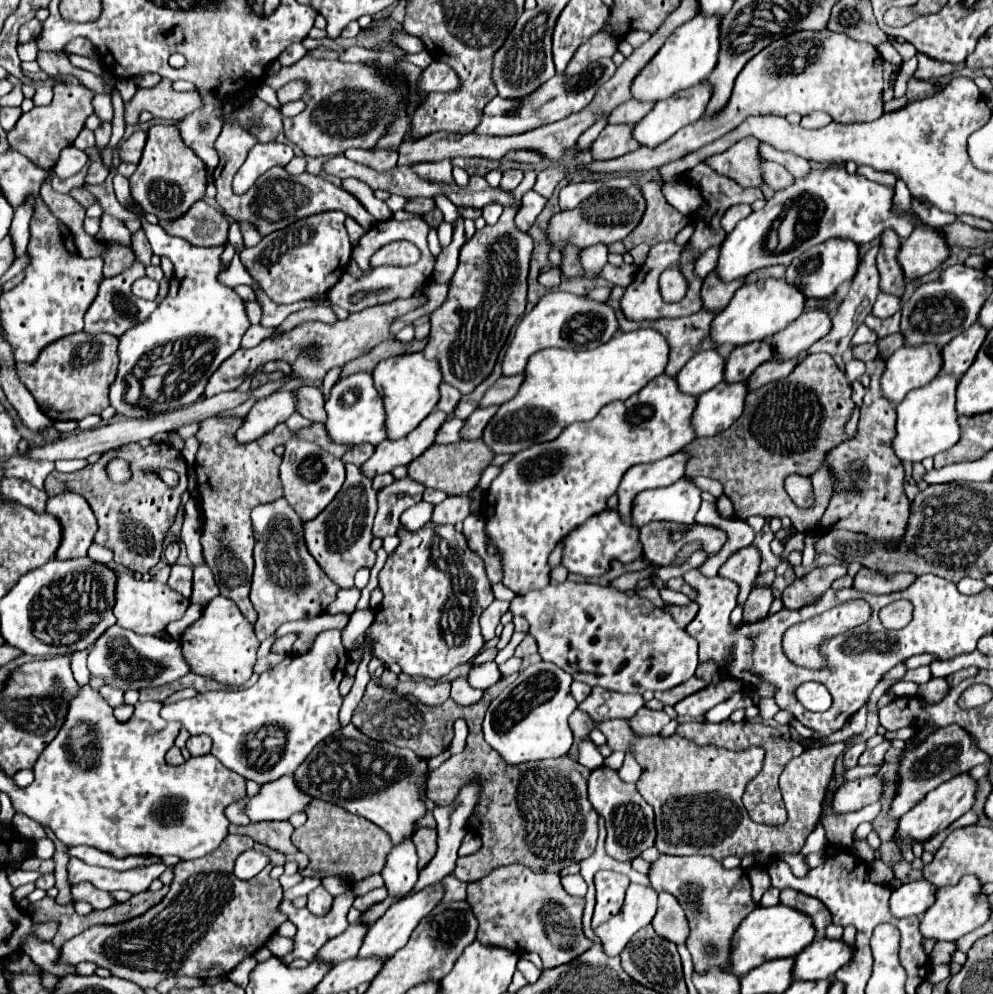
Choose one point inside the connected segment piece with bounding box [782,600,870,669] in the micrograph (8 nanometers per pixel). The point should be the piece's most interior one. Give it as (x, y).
(801, 642)

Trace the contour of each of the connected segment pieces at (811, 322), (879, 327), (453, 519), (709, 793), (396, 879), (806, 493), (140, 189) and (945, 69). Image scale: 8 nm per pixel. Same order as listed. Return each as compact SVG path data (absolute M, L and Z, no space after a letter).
M812 310L798 316L790 326L774 334L772 338L772 358L776 362L784 362L790 358L804 356L808 348L828 334L832 322L824 310Z
M870 314L870 316L866 316L864 324L866 324L868 328L872 328L880 338L884 338L884 336L888 336L888 334L900 332L900 314L890 316L890 318L884 318L884 320L882 320L882 318L874 318L874 316Z
M476 488L470 494L462 494L462 496L448 496L444 502L440 502L434 508L432 514L432 522L434 524L458 524L464 522L464 518L470 514L470 498L480 500L482 492Z
M574 710L574 714L570 716L570 728L574 732L574 744L568 752L570 758L574 758L578 742L586 738L586 734L590 734L594 728L598 728L606 736L606 744L610 746L610 750L634 750L636 762L642 766L642 776L636 786L642 798L654 808L656 848L660 850L660 854L708 854L716 860L724 860L726 856L754 856L756 866L762 868L768 868L772 862L776 862L782 852L798 854L802 850L808 834L818 824L820 802L834 772L836 756L848 748L846 740L842 740L832 746L808 748L792 759L779 777L779 788L788 810L788 820L780 826L764 826L752 822L742 804L746 784L762 768L762 748L752 746L742 752L732 752L724 748L696 746L694 742L676 734L672 734L670 738L636 738L632 736L626 720L606 720L594 726L594 722L590 722L590 716L582 714L580 710Z
M406 836L402 838L402 842L394 844L382 868L382 878L386 882L388 894L404 896L414 888L418 880L416 862L418 856L416 856L416 846L412 842L412 836Z
M790 474L790 478L786 478L786 482L784 482L784 490L794 500L796 506L800 506L800 508L812 506L812 498L814 496L812 496L810 478L802 478L798 474Z
M154 124L148 128L146 146L136 172L130 176L130 194L140 206L156 214L160 220L172 220L182 216L194 202L204 198L206 190L206 166L190 150L182 138L178 138L178 128L172 124Z
M920 52L916 54L916 58L918 58L918 70L916 70L914 78L918 78L918 80L940 78L944 74L950 74L954 70L962 70L964 68L962 64L954 66L954 64L948 64L948 62L938 62L936 58L926 58L926 54L920 54Z

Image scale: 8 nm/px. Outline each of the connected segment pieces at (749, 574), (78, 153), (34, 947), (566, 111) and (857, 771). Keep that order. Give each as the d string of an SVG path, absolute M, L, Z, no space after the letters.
M748 546L744 550L734 552L718 570L718 576L736 582L742 588L742 602L737 602L741 606L752 590L754 578L758 576L758 564L760 564L760 552L754 546Z
M68 146L60 152L60 158L54 166L54 174L56 176L74 176L76 172L80 172L80 168L86 162L88 162L88 156L82 150L78 150L74 146Z
M30 934L30 938L26 938L26 942L22 944L22 950L36 962L40 964L46 972L52 972L56 976L64 976L64 974L76 974L74 966L56 966L56 960L60 956L60 950L54 948L50 942L42 942L40 938L34 938Z
M602 60L594 62L594 66L584 70L584 76L574 76L568 82L564 82L562 74L556 74L552 80L542 84L536 92L532 92L526 98L520 100L504 100L500 96L492 98L490 104L486 104L486 110L482 110L482 122L474 128L474 134L486 134L486 136L512 136L522 134L528 130L534 130L544 124L552 124L556 120L562 120L570 116L572 112L582 110L596 94L596 90L602 84Z
M854 766L854 768L844 772L844 782L852 782L852 780L858 780L864 776L872 776L878 772L878 768L880 766Z

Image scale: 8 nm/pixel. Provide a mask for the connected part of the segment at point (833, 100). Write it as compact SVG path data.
M802 30L778 42L772 42L758 58L752 58L742 74L738 74L732 98L728 106L714 114L712 118L700 118L694 124L678 130L670 140L656 148L644 148L624 154L612 160L594 160L590 164L580 166L580 170L588 172L644 172L658 166L664 166L672 160L678 160L708 142L722 138L730 130L734 130L746 116L762 116L762 114L778 114L786 116L790 112L810 114L810 112L826 112L838 124L848 122L872 122L880 118L884 112L882 102L882 56L870 44L856 42L846 34L836 34L826 30Z

